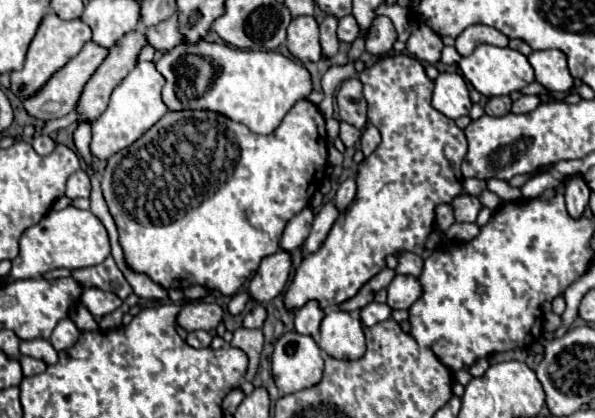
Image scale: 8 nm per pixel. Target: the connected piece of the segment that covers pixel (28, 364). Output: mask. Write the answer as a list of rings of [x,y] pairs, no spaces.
[[[26,355],[20,357],[20,363],[22,363],[22,373],[24,373],[26,377],[32,377],[32,375],[42,373],[42,371],[46,369],[46,363],[44,363],[44,361],[34,359],[34,357],[26,357]]]

